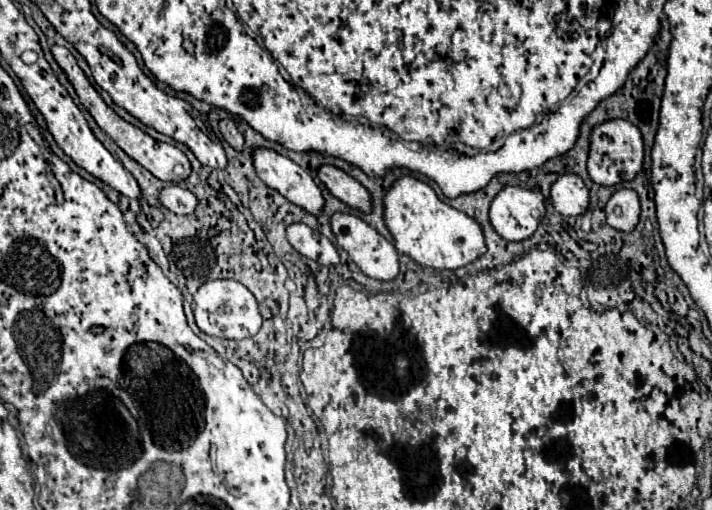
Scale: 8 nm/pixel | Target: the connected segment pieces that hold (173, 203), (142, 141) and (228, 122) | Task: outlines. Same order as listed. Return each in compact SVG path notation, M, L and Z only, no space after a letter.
M170 185L166 189L162 189L160 199L164 203L164 207L168 207L172 213L176 215L186 215L186 213L194 213L198 199L192 191L180 187L180 185Z
M54 45L54 47L52 47L52 53L54 53L56 63L64 69L64 73L66 73L68 79L70 79L70 83L74 85L74 89L76 89L76 93L78 93L78 97L80 97L80 103L90 111L90 115L96 119L96 123L100 125L100 129L106 131L126 155L130 155L132 159L136 159L136 161L138 161L142 167L146 167L154 177L158 177L158 179L162 179L162 181L168 181L168 183L184 181L184 179L190 175L190 161L188 161L188 157L186 157L176 145L170 145L170 143L162 143L162 141L152 139L148 133L140 131L140 129L134 127L132 123L128 123L128 121L124 121L122 117L118 117L118 115L114 113L114 109L110 109L110 107L104 103L104 99L100 97L100 93L92 87L92 83L88 81L88 77L84 75L84 71L78 67L76 57L74 57L66 47Z
M230 117L220 121L220 133L236 151L240 151L244 147L244 135L238 131L238 125Z

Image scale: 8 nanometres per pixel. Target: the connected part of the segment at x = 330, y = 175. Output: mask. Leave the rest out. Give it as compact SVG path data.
M322 165L316 169L320 181L328 187L328 191L338 197L342 203L358 209L358 211L364 211L364 213L370 213L370 195L368 191L356 181L352 179L350 175L346 175L342 169L334 167L334 165Z

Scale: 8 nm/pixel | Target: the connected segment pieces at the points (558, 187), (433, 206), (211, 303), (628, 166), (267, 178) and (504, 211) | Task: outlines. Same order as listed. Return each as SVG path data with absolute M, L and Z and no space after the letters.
M574 173L560 175L554 181L550 187L550 201L560 215L582 215L590 203L584 181Z
M402 175L386 191L384 223L394 237L398 253L404 253L426 267L458 269L476 261L486 251L480 225L462 211L442 203L428 183L422 183L412 175Z
M230 279L206 281L198 289L198 293L194 295L194 317L196 317L196 325L204 333L220 339L234 339L234 341L254 337L262 325L262 317L254 295L242 283Z
M610 119L596 127L590 133L590 153L588 153L588 175L598 185L616 185L622 181L634 179L634 175L642 169L642 135L638 127L634 127L626 119Z
M256 147L252 151L252 161L254 161L254 169L258 177L268 187L272 187L280 195L284 195L288 201L292 201L294 205L302 207L304 211L312 215L318 215L322 211L324 199L322 199L318 185L292 159L272 149Z
M508 185L504 191L498 191L496 199L492 199L488 217L502 239L524 241L536 231L544 213L542 193Z

